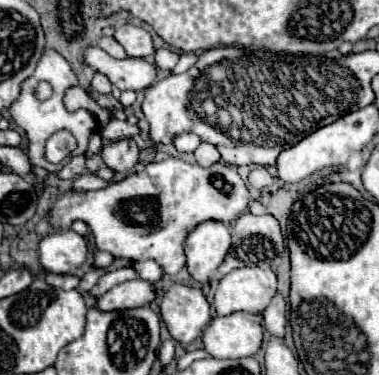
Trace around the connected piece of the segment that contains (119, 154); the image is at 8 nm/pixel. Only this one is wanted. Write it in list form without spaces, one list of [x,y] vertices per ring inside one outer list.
[[[132,138],[126,140],[116,140],[116,142],[106,142],[102,146],[102,160],[106,166],[114,172],[128,172],[136,166],[138,162],[140,148]]]

